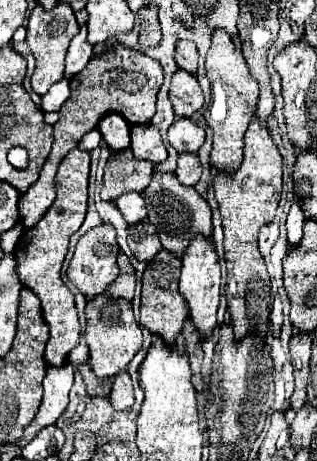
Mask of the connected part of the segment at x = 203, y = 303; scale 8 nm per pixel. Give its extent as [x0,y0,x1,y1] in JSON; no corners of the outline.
[180,234,220,336]

